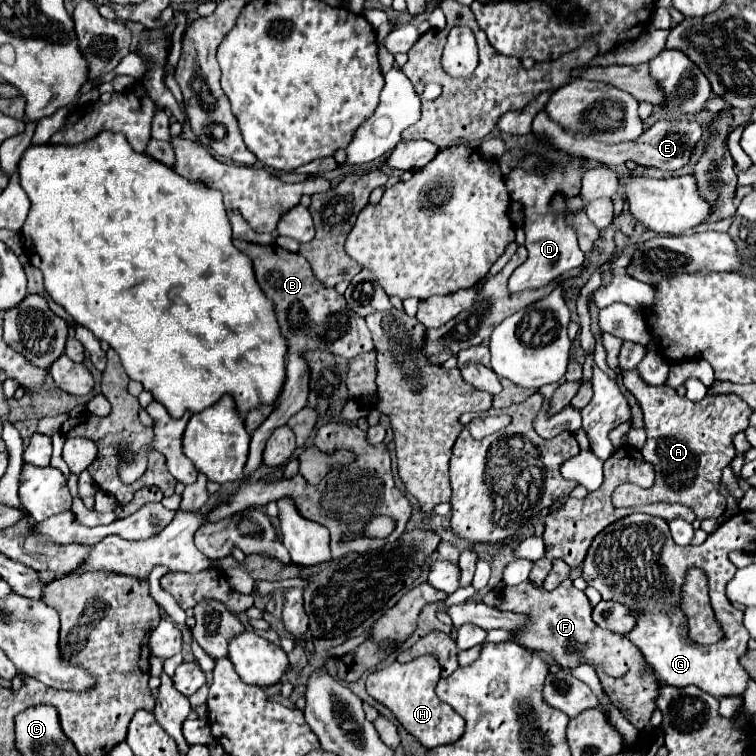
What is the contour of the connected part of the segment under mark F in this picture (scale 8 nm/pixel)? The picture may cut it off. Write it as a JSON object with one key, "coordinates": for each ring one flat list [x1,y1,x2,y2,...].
{"coordinates":[[567,579,565,583,561,583,561,587,553,591,533,587,525,581,513,587,503,587,499,591,499,599,499,611,521,613,529,619,523,627,513,631,513,641,525,649,549,653,555,659,555,663,565,669,573,669,581,663,591,665,597,671,603,691,609,697,611,705,617,707,625,715,625,719,639,731,639,739,633,747,641,751,649,749,649,745,655,741,655,729,649,723,649,719,657,709,655,701,659,697,659,679,651,671,649,663,645,663,641,651,625,635,601,629,591,619,591,605,585,593,575,589,571,579]]}

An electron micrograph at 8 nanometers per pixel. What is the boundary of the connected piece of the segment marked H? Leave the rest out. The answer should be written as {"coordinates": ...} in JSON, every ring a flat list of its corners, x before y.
{"coordinates":[[417,657,409,663,391,663,389,667,383,667,383,669,377,669,373,671,369,677,367,677,367,693,381,705,385,705,393,717,427,749,433,749,437,745,447,745,447,743,453,743,457,741,461,735,463,735,463,729,465,729,465,721,461,715,457,715,449,705,445,705,443,701,437,699,435,695,435,685,439,681,439,673,441,673,441,667,437,663,437,659,433,657]]}

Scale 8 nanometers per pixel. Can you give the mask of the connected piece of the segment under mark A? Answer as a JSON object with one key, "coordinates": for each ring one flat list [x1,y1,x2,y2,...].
{"coordinates":[[637,369,621,371,621,375,623,375,623,385,627,387,627,391,631,391,635,395,635,399,639,401,639,405,643,409,647,441,645,441,645,447,641,449,641,453,643,453,643,459,647,463,651,463,655,469,655,483,649,489,643,489,637,485,619,485,613,493,613,505,615,507,639,507,639,505,647,505,647,503,665,501,665,503,681,503,681,505,691,507,699,521,709,519,709,517,713,517,713,519,721,517,725,511,725,505,727,505,727,501,719,493,721,471,737,455,737,451,733,447,733,437,739,431,747,429,749,415,753,413,749,409,749,405,743,399,739,399,737,395,719,395,719,397,707,395,703,401,693,403,687,397,679,397,677,391,671,389,669,385,661,385,661,387,647,385,641,379,641,375,637,373]]}

